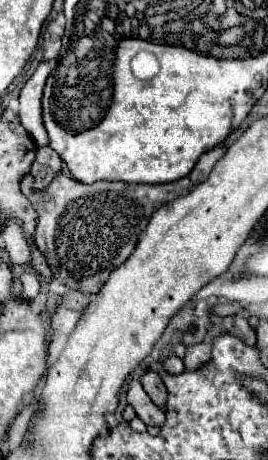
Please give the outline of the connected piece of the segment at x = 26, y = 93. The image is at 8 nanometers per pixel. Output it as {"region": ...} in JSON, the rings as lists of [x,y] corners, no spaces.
{"region":[[[42,62],[20,92],[20,122],[38,148],[50,146],[50,138],[42,122],[42,90],[48,74],[50,74],[50,66]]]}

